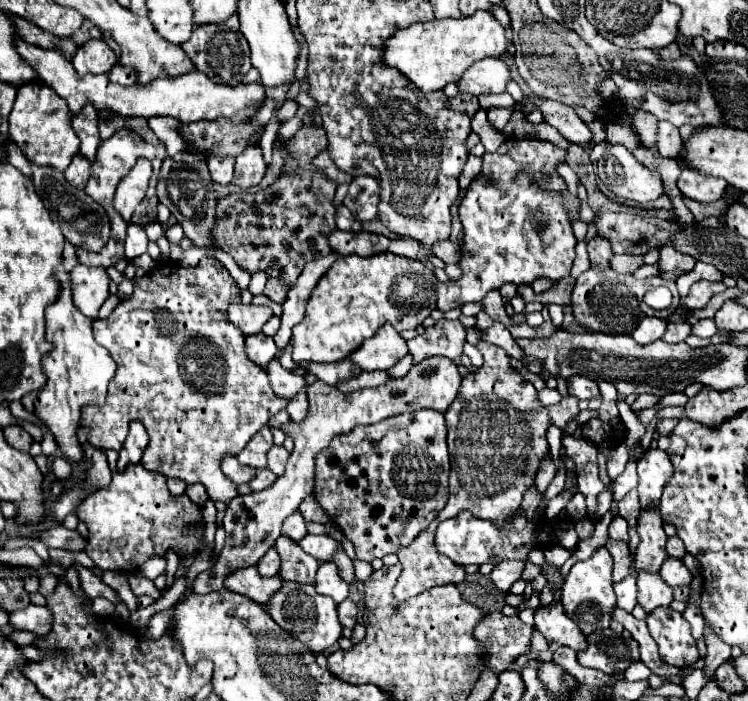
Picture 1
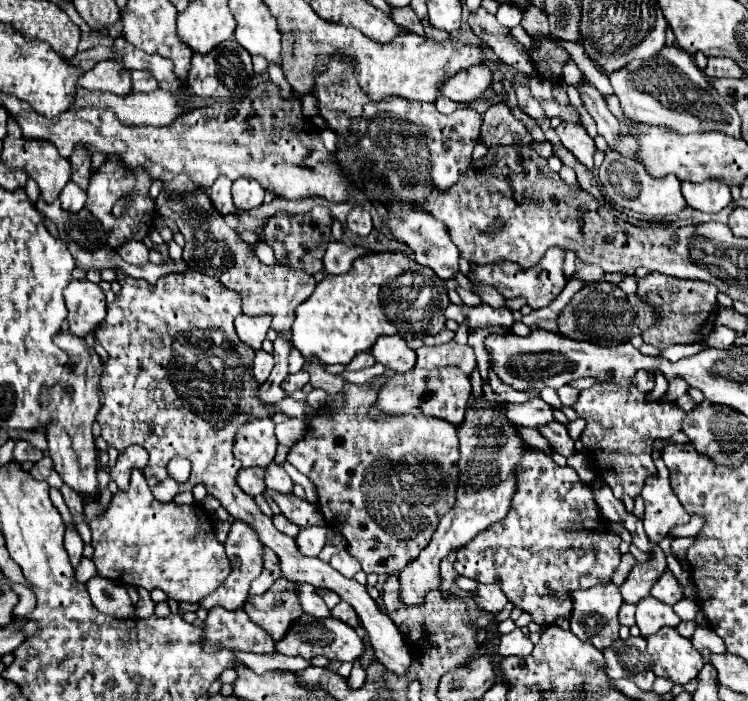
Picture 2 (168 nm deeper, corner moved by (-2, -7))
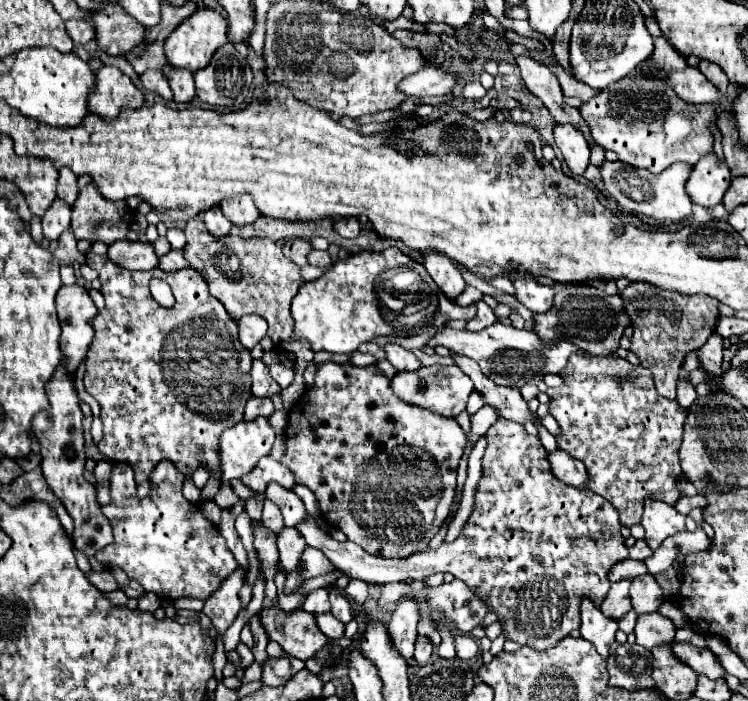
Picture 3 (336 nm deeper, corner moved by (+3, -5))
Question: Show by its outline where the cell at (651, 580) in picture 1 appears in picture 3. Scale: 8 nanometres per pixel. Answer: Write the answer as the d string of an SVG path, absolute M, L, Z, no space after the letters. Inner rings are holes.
M660 612L640 614L636 622L636 630L634 630L636 642L648 650L664 642L674 642L674 632L676 632L674 622L662 616Z

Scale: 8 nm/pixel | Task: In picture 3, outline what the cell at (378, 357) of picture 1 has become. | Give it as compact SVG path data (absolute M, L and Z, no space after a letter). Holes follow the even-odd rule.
M396 342L384 344L384 352L386 352L386 358L390 360L390 364L392 364L398 372L402 372L402 370L412 372L412 370L418 370L418 368L420 368L420 360L418 360L410 350L402 348L402 346L396 344Z

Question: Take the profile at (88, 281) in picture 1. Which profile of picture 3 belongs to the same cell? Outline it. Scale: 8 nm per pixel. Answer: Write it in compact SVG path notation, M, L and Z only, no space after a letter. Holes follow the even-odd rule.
M78 284L62 286L58 290L56 308L58 308L60 326L62 326L60 348L70 368L76 370L78 364L86 358L88 346L92 342L94 330L88 322L96 316L98 308L94 306L88 290Z

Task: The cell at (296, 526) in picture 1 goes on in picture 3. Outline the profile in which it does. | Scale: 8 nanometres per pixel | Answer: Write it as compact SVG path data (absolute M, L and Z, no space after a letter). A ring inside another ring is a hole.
M264 500L262 524L264 524L270 532L274 532L274 534L278 534L278 532L284 528L284 522L282 522L282 518L280 518L280 508L278 508L274 502L270 502L270 500Z

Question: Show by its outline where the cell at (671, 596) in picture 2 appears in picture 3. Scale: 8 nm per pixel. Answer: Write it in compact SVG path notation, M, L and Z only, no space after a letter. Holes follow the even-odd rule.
M644 574L640 578L634 578L630 594L632 594L632 608L638 614L656 612L660 608L660 604L664 602L662 588L652 574Z

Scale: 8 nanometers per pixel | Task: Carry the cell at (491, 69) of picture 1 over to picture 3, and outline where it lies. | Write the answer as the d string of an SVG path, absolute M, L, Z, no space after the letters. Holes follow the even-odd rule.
M426 66L400 82L400 90L404 90L408 96L440 96L452 92L456 86L458 74L452 74L446 68L438 66Z

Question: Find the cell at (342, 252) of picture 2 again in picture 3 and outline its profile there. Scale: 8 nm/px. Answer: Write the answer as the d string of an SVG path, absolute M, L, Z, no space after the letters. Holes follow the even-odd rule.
M312 250L308 254L308 262L312 266L318 266L318 268L330 268L332 266L332 256L328 250Z

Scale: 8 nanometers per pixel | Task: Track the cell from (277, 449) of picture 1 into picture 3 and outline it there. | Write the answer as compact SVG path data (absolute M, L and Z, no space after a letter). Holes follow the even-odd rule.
M270 482L266 486L264 496L270 498L276 506L280 506L286 526L296 526L300 520L304 520L306 508L304 508L302 500L292 490L288 490L288 488L284 488L284 486L276 484L276 482Z

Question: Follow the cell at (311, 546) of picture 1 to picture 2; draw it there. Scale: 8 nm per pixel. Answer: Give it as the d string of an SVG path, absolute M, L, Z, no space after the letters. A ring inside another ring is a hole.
M325 526L303 528L295 538L297 548L301 550L303 556L317 556L321 552L321 548L325 546L325 534L327 534Z

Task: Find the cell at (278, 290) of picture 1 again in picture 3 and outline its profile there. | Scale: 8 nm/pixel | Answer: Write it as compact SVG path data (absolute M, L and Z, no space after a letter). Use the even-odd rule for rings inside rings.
M194 216L186 222L184 228L186 246L184 258L190 262L190 268L198 270L210 286L212 296L216 296L236 320L244 314L260 314L268 322L268 334L274 340L276 348L290 348L292 344L292 326L290 302L296 296L298 288L304 284L300 266L296 266L288 256L282 254L282 248L272 240L262 238L236 238L236 236L214 236L208 232L204 222Z

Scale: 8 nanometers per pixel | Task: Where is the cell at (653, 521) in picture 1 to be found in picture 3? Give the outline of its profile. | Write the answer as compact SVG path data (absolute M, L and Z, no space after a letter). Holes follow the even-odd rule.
M624 578L624 580L618 580L618 582L612 584L608 596L600 604L604 614L608 614L608 616L618 620L626 612L632 610L632 604L630 604L630 586L632 586L632 578Z

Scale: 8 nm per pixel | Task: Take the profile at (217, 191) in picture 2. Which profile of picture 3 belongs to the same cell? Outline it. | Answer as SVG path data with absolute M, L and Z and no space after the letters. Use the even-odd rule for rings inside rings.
M214 206L212 210L206 210L200 214L200 218L204 220L204 224L208 226L208 230L212 230L212 234L218 234L218 236L224 236L230 232L232 224L228 222L228 218L224 216L224 212L220 210L220 206Z

